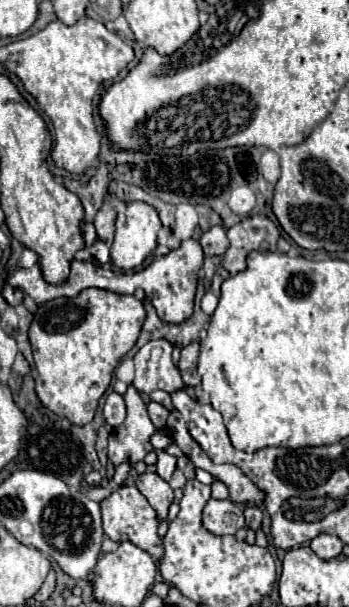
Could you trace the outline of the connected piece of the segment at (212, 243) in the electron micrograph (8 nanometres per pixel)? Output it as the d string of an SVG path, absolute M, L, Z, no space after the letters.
M212 226L210 230L206 230L202 234L200 244L202 244L206 256L222 256L226 252L226 248L230 246L230 242L226 238L226 228L224 226Z

